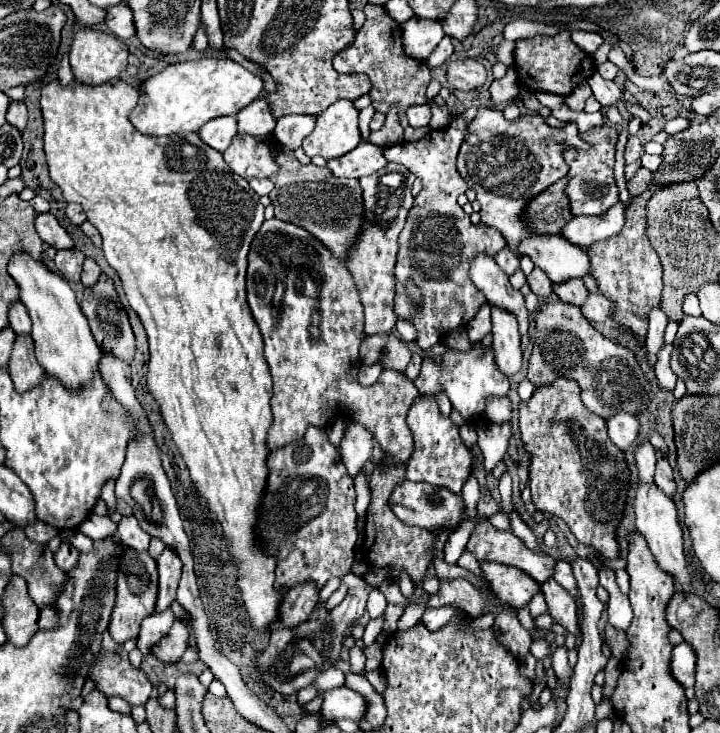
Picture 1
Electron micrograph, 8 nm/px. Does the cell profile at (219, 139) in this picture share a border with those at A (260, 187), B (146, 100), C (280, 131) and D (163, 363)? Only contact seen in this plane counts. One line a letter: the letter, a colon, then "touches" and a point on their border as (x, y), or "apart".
A: apart
B: touches (215, 119)
C: apart
D: touches (208, 144)

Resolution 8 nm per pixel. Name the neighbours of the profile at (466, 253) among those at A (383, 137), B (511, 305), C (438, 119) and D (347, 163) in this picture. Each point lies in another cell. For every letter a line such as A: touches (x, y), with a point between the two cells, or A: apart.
A: touches (393, 144)
B: touches (472, 279)
C: touches (441, 127)
D: touches (384, 155)

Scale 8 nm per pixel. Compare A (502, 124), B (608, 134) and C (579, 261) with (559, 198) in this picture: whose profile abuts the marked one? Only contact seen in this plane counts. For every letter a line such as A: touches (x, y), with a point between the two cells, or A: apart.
A: touches (533, 198)
B: touches (568, 197)
C: touches (548, 234)

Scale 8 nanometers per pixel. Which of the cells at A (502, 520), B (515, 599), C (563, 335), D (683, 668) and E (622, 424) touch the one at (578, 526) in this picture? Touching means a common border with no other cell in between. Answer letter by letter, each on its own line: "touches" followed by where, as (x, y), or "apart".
A: apart
B: apart
C: touches (580, 394)
D: apart
E: touches (610, 439)

